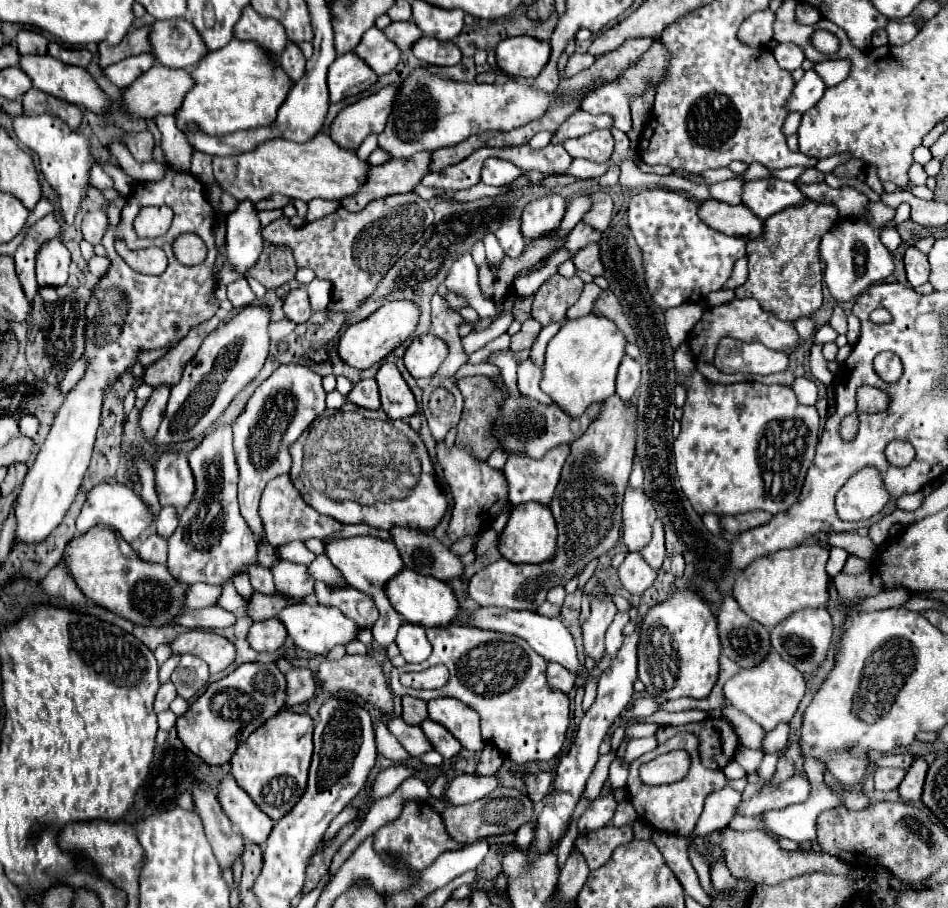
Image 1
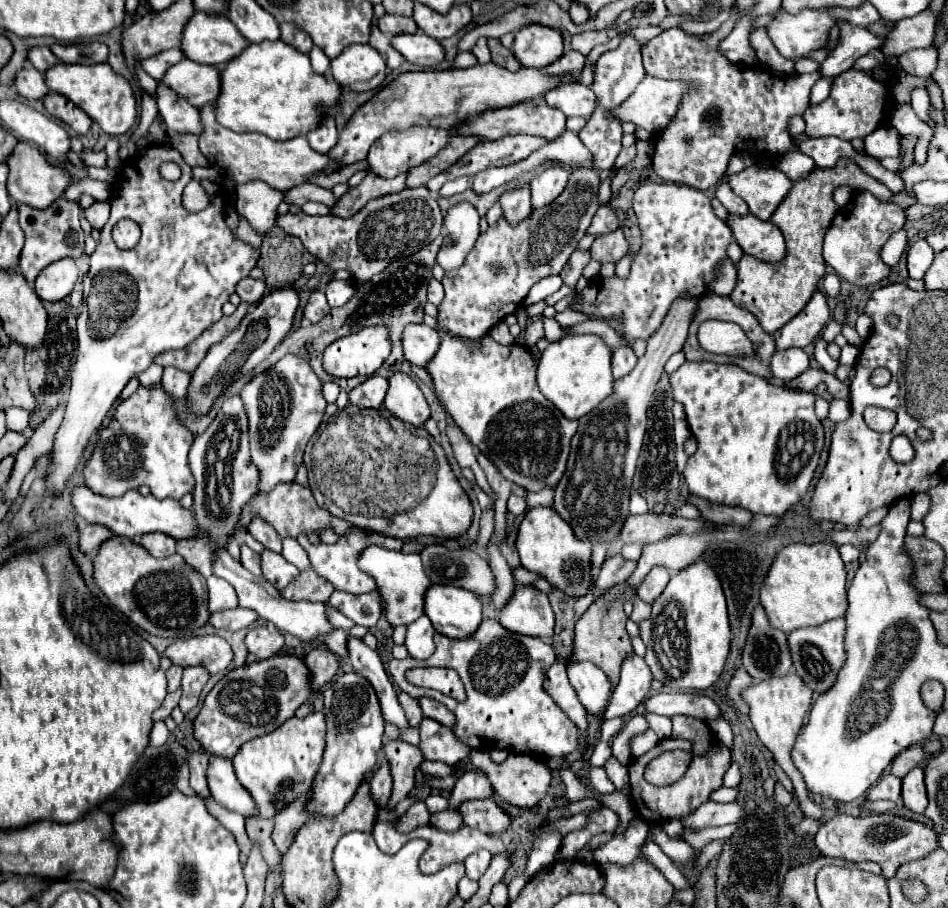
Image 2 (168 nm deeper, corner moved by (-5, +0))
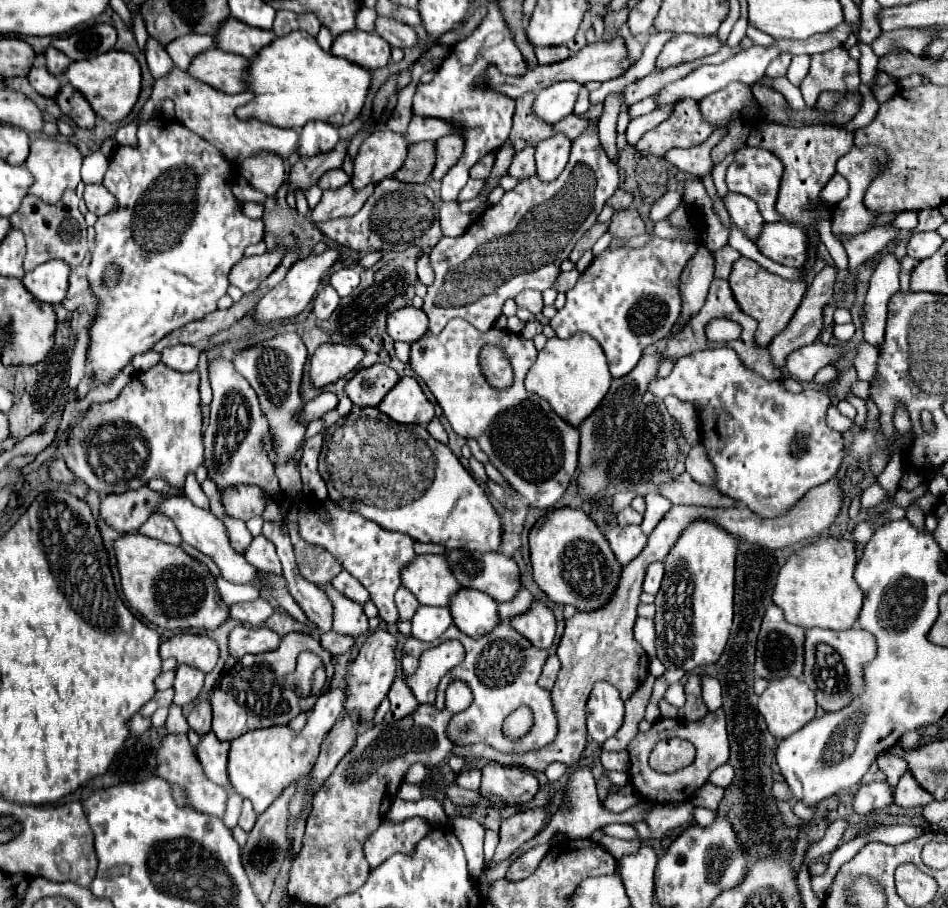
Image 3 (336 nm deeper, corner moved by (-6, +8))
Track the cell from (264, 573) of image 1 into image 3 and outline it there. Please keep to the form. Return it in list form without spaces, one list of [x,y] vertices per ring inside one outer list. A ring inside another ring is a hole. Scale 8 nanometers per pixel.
[[[225,517],[223,523],[225,523],[225,527],[227,527],[229,539],[233,541],[233,549],[237,549],[237,553],[245,553],[245,549],[247,549],[249,543],[253,541],[251,533],[249,533],[247,527],[245,527],[245,521],[237,521],[237,519],[233,519],[233,517]]]

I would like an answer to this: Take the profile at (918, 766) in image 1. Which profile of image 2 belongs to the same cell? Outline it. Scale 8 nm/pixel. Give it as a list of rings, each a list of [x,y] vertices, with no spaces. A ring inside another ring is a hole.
[[[922,767],[910,769],[910,773],[902,779],[902,801],[914,813],[924,813],[928,799],[924,787],[924,771]]]

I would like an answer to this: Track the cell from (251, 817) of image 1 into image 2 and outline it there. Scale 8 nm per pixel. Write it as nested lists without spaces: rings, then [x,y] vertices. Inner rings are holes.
[[[210,757],[206,779],[208,779],[208,789],[210,789],[212,797],[222,807],[226,807],[230,811],[236,811],[244,817],[250,817],[250,815],[256,813],[254,811],[254,801],[252,801],[250,793],[246,793],[246,789],[238,783],[230,759]]]

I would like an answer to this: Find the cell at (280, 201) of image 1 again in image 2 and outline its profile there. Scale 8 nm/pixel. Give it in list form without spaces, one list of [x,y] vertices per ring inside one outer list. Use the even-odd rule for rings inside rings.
[[[304,183],[304,185],[298,185],[296,189],[290,189],[286,193],[286,203],[296,203],[296,205],[304,205],[308,201],[318,201],[318,203],[324,203],[332,209],[332,205],[336,203],[334,199],[334,193],[332,189],[324,189],[324,187],[318,187],[318,185],[310,185],[310,183]]]

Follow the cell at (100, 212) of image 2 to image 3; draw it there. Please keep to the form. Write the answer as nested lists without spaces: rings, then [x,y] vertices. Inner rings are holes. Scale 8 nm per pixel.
[[[87,185],[83,199],[87,209],[95,215],[107,215],[117,211],[117,199],[103,185]]]

